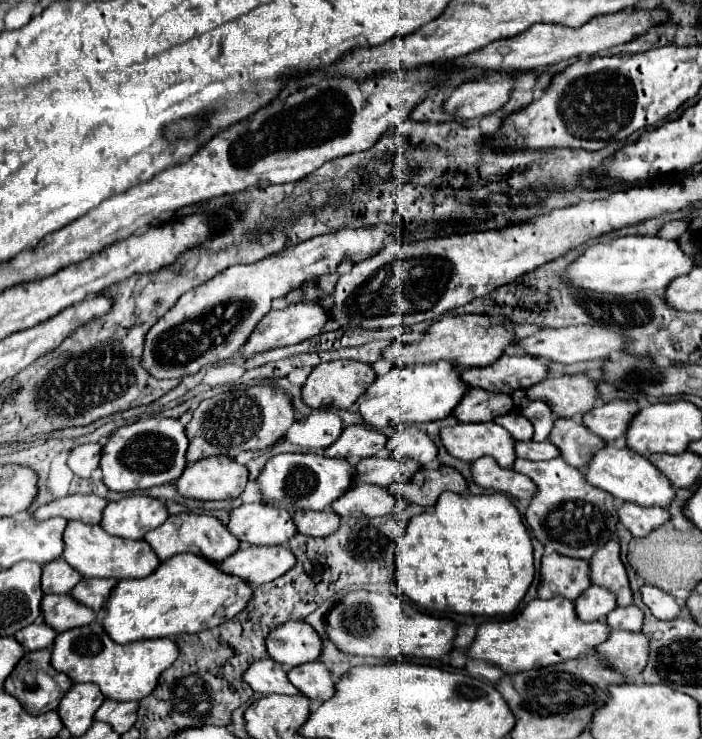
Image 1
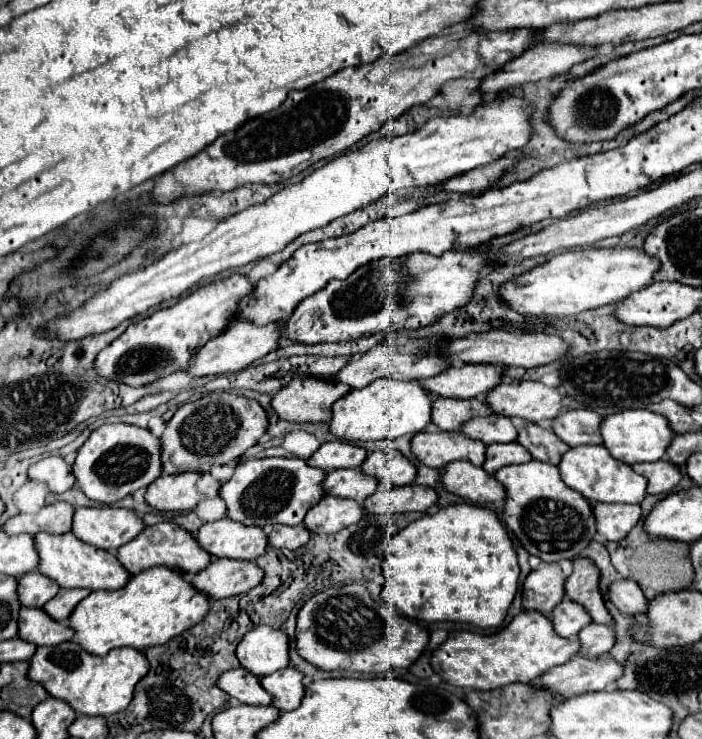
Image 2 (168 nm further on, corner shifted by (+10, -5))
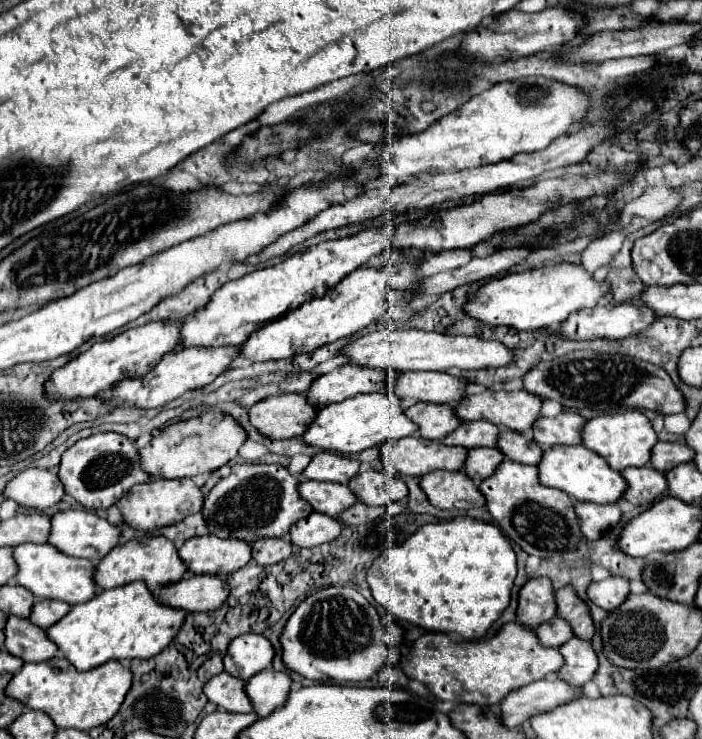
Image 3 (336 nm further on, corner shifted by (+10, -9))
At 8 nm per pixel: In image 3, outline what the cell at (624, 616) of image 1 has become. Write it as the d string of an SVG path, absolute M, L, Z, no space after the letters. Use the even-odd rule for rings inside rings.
M572 638L560 648L560 654L564 656L564 666L560 668L558 676L572 682L572 686L582 686L592 680L598 670L598 656L590 640Z

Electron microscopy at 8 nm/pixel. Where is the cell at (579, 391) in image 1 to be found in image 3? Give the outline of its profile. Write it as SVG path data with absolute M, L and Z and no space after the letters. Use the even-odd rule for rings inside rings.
M486 388L482 394L466 396L456 410L460 410L460 418L464 420L488 420L496 426L502 424L502 426L508 426L510 430L528 434L528 430L532 430L534 422L540 416L540 408L542 408L542 398L536 394L528 394L526 390L514 390L514 392L494 390L492 392L492 388Z

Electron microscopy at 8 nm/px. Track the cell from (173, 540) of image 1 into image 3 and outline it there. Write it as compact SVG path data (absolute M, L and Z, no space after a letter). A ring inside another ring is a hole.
M142 536L138 540L130 540L124 546L116 546L108 556L100 560L96 566L96 584L100 588L116 588L134 580L144 580L148 588L156 594L164 586L182 580L186 572L184 562L180 562L180 556L174 548L174 542L164 536Z

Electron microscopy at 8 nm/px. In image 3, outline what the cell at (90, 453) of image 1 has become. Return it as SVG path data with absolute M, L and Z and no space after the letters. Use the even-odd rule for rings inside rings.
M26 468L8 482L4 496L34 510L46 510L64 498L64 486L54 470Z

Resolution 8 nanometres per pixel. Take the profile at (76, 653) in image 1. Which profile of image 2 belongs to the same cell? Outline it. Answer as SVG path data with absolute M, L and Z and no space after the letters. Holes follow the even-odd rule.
M74 640L60 646L42 646L32 656L28 680L46 688L52 698L66 700L80 716L110 716L128 706L136 682L148 672L148 660L140 650L116 648L108 656L94 656L84 652Z

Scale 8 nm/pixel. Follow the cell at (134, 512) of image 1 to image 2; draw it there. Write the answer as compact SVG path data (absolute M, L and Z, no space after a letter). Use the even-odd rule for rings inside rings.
M116 506L76 508L72 518L72 534L84 544L116 552L144 528L132 510Z

